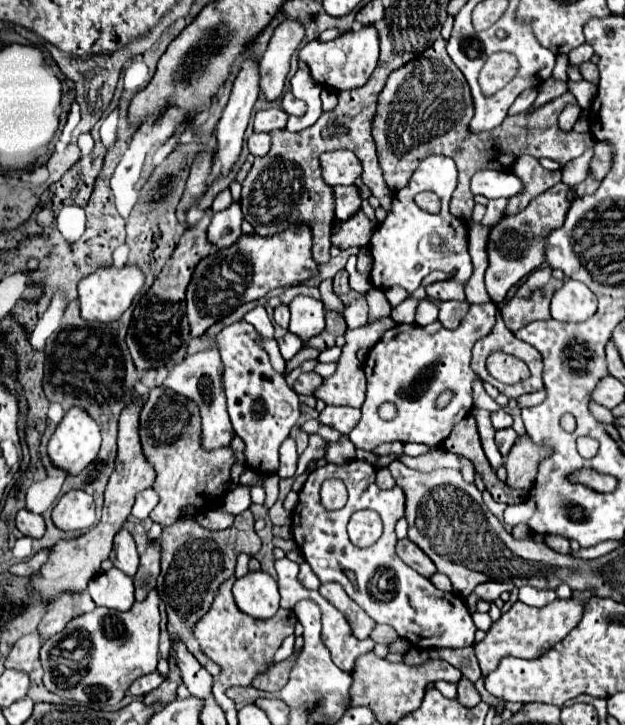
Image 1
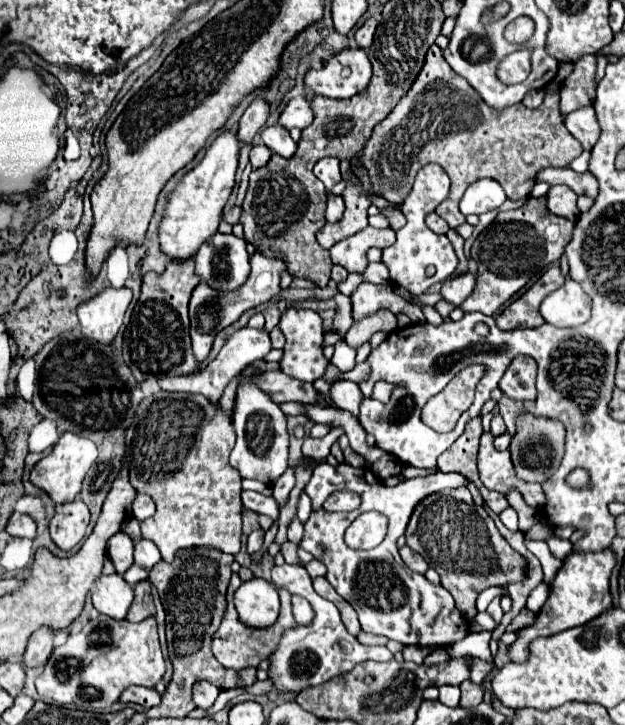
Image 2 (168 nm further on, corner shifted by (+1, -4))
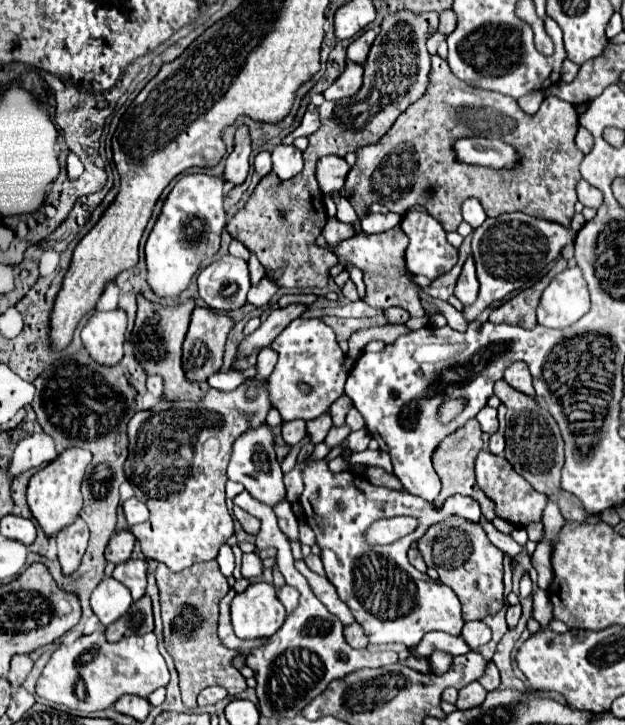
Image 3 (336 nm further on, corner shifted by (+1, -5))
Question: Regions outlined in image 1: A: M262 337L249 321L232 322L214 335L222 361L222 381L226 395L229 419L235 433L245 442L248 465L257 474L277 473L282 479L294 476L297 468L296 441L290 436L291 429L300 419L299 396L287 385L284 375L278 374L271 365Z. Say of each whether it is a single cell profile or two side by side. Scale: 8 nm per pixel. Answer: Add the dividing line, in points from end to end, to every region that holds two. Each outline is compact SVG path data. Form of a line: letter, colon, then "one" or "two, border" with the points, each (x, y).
A: two, border (289, 434), (278, 450), (279, 464), (277, 472)

